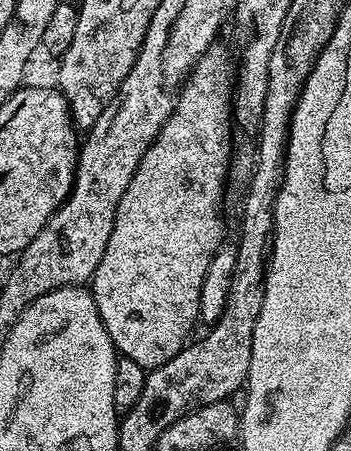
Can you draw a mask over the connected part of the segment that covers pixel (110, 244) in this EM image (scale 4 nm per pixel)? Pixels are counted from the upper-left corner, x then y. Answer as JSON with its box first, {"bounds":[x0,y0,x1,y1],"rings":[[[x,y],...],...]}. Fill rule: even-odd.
{"bounds":[90,45,234,369],"rings":[[[213,45],[208,48],[208,52],[197,61],[196,66],[192,68],[192,72],[189,73],[188,78],[184,80],[184,83],[180,87],[180,94],[176,97],[176,104],[174,109],[170,113],[170,117],[166,121],[166,125],[162,125],[162,129],[158,133],[158,137],[148,146],[146,153],[142,157],[142,161],[138,165],[138,169],[132,174],[132,180],[130,185],[126,185],[126,193],[122,193],[122,201],[118,201],[118,213],[114,217],[114,229],[110,233],[110,241],[106,241],[106,253],[102,253],[102,261],[98,261],[98,269],[92,275],[90,280],[90,290],[93,295],[93,299],[96,302],[98,313],[101,314],[102,324],[106,327],[106,331],[110,335],[113,345],[116,347],[117,352],[123,358],[134,361],[139,367],[145,369],[151,369],[158,365],[166,365],[166,361],[170,361],[170,357],[174,357],[178,354],[182,348],[186,346],[186,340],[188,334],[192,331],[192,326],[197,326],[200,318],[200,294],[202,293],[202,281],[206,277],[206,269],[210,269],[210,261],[216,256],[216,251],[225,242],[224,239],[224,219],[220,216],[220,210],[224,207],[224,183],[226,187],[226,180],[230,175],[230,158],[228,159],[228,142],[232,139],[232,131],[234,132],[234,116],[232,114],[232,96],[234,94],[234,63],[228,60],[226,52],[220,48],[220,45]]]}

